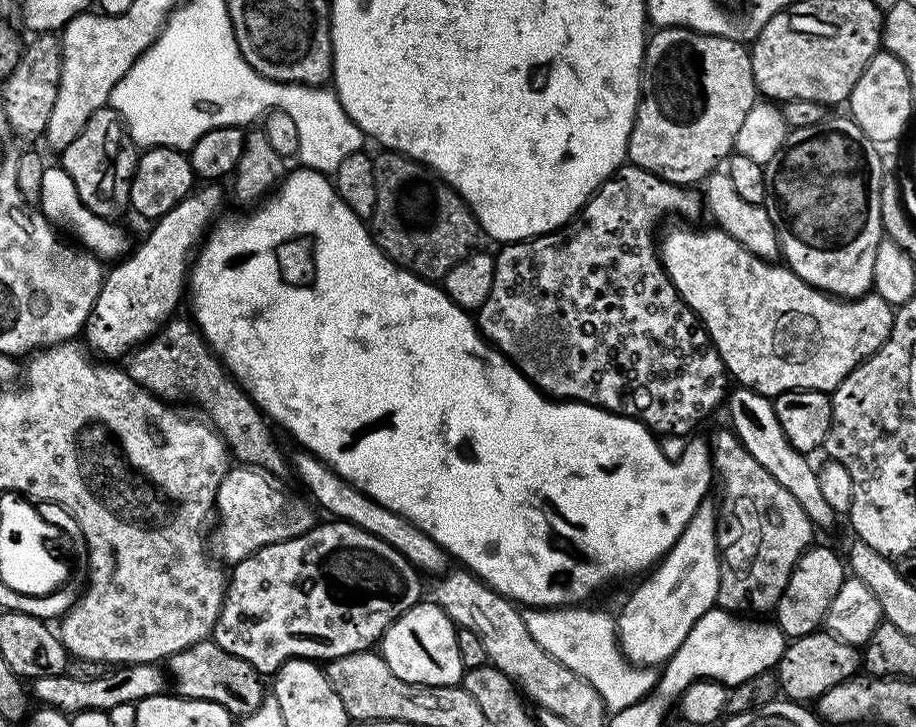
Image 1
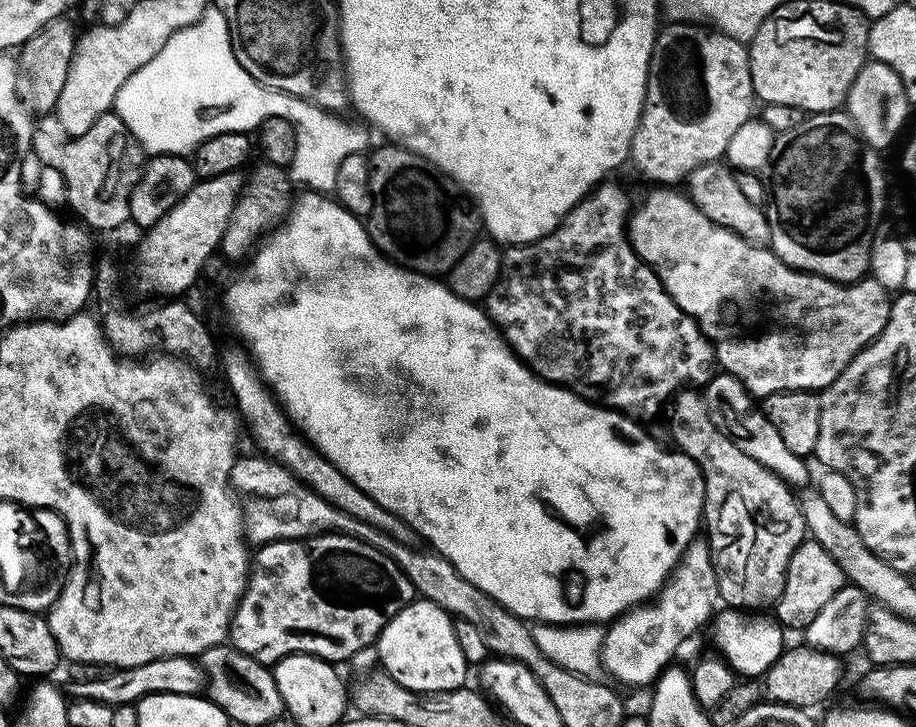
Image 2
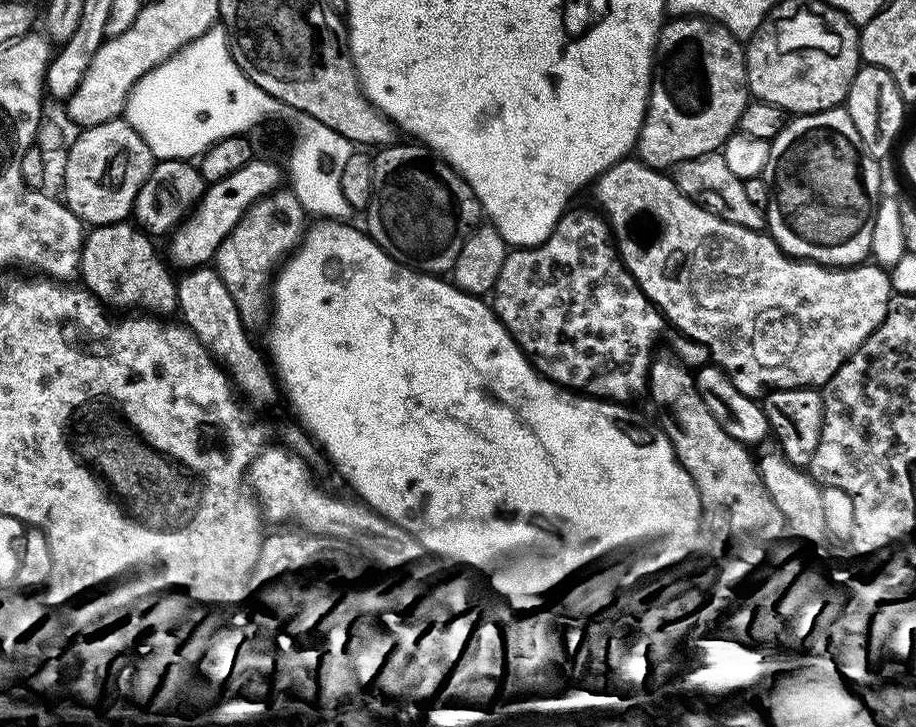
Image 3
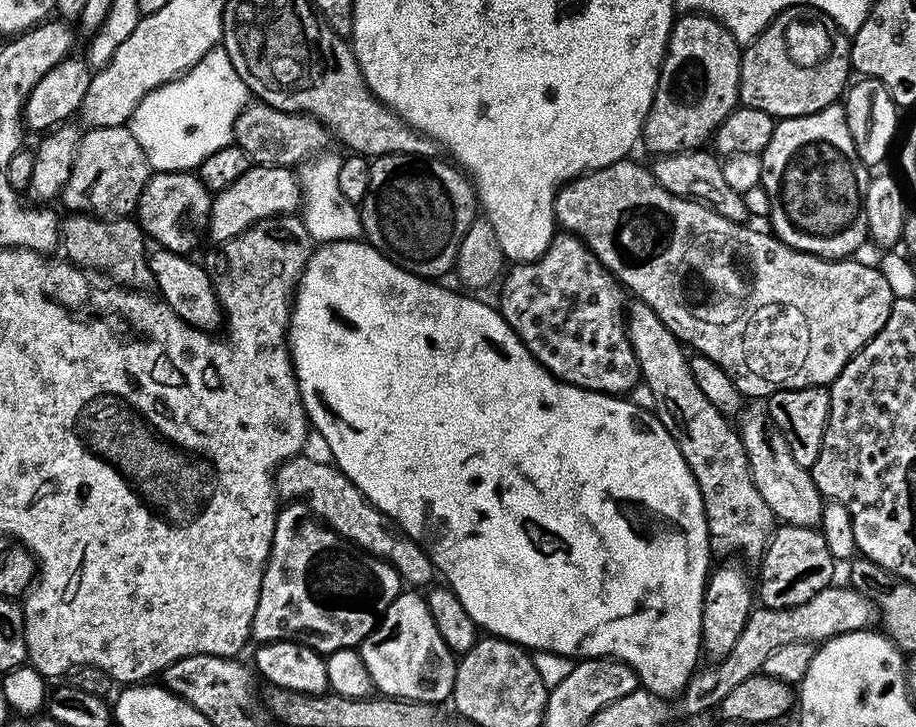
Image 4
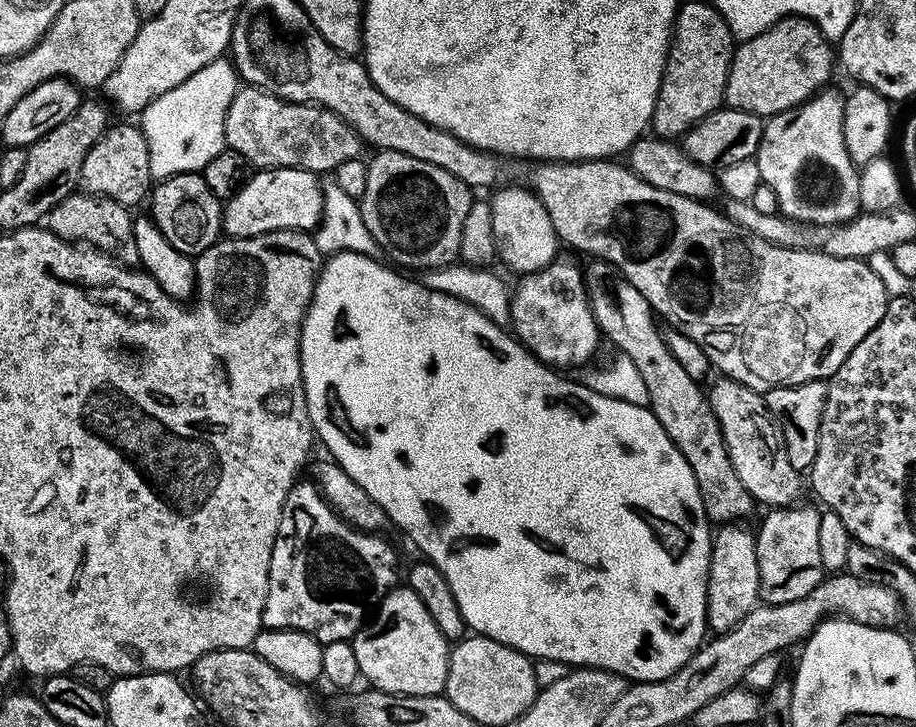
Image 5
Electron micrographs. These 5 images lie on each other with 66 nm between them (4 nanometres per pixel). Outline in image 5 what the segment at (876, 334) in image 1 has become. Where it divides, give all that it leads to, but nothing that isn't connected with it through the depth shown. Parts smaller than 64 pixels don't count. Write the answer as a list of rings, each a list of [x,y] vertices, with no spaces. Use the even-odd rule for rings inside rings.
[[[611,159],[603,160],[582,160],[579,162],[536,162],[531,165],[532,169],[528,172],[527,183],[531,191],[535,192],[536,197],[546,206],[546,214],[550,214],[550,222],[556,231],[557,241],[561,245],[569,244],[572,248],[577,248],[580,252],[585,252],[588,258],[605,260],[607,264],[612,264],[619,270],[623,279],[631,282],[650,302],[653,313],[668,328],[677,328],[686,338],[698,342],[706,354],[709,365],[716,368],[717,373],[723,374],[729,380],[736,380],[740,384],[751,385],[752,376],[757,376],[768,388],[785,388],[786,386],[798,386],[811,380],[827,381],[836,373],[838,366],[846,362],[850,350],[882,322],[882,314],[886,314],[886,306],[890,299],[886,286],[882,286],[882,281],[878,279],[878,274],[868,264],[867,259],[861,258],[842,258],[832,256],[826,250],[813,250],[812,248],[783,248],[777,244],[766,242],[758,238],[753,232],[747,232],[742,226],[738,226],[734,221],[728,219],[723,211],[715,212],[708,202],[691,200],[678,194],[670,194],[670,190],[658,190],[658,186],[650,186],[650,182],[642,182],[634,173],[623,164],[616,164]]]

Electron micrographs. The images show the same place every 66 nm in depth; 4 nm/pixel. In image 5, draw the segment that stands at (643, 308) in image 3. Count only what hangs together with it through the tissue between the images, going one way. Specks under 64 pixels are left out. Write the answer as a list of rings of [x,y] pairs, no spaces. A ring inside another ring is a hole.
[[[551,260],[542,270],[525,272],[510,292],[508,319],[514,335],[533,356],[557,370],[576,368],[596,352],[602,333],[584,285],[584,268],[572,260]]]

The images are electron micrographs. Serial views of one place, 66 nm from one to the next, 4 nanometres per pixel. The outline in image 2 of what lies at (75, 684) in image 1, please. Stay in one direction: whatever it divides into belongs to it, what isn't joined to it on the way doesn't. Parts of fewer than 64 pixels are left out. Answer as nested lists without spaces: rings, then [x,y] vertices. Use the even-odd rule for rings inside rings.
[[[170,656],[167,660],[146,662],[133,668],[118,668],[108,670],[105,676],[97,680],[84,680],[72,688],[72,696],[82,700],[97,700],[103,704],[119,706],[122,704],[135,705],[146,695],[159,692],[170,692],[174,695],[195,696],[202,688],[202,672],[195,659],[187,656]]]

